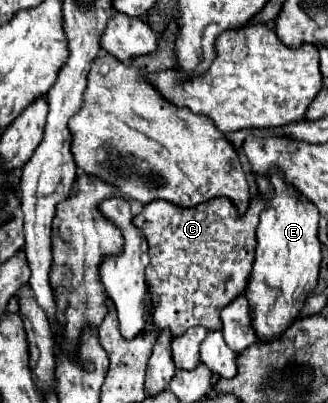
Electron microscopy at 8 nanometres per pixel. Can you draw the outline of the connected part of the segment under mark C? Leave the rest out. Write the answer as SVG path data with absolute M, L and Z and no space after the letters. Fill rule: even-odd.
M217 197L213 201L205 201L197 207L177 207L165 201L151 201L145 209L133 217L133 225L145 233L149 243L151 263L145 271L145 281L151 293L153 305L153 323L157 329L169 329L171 337L183 335L189 327L205 327L207 331L221 329L219 313L227 307L237 295L241 295L247 287L247 279L251 275L251 265L255 257L255 229L259 223L259 213L265 209L265 201L261 197L253 197L249 211L239 217L237 209L229 199Z

